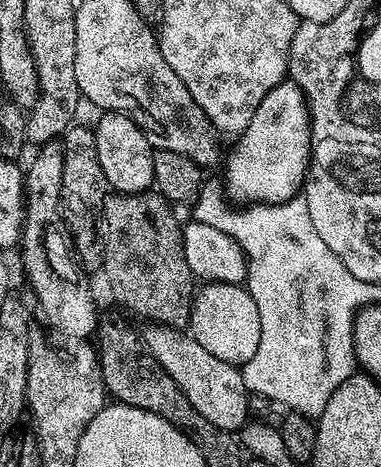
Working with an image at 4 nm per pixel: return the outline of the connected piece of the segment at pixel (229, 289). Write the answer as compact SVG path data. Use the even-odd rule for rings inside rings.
M222 282L203 285L195 293L188 328L198 344L225 363L246 365L259 348L259 312L249 292L241 285Z

